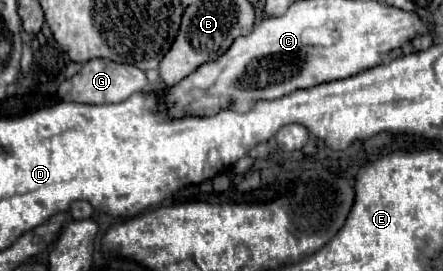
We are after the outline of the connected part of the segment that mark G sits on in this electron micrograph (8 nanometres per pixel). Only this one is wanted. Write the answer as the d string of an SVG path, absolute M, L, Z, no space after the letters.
M91 59L81 67L81 71L75 77L59 83L57 95L63 101L101 105L101 103L121 103L123 99L129 99L135 91L143 91L147 87L149 87L149 81L141 69L131 65L121 65L109 59Z

